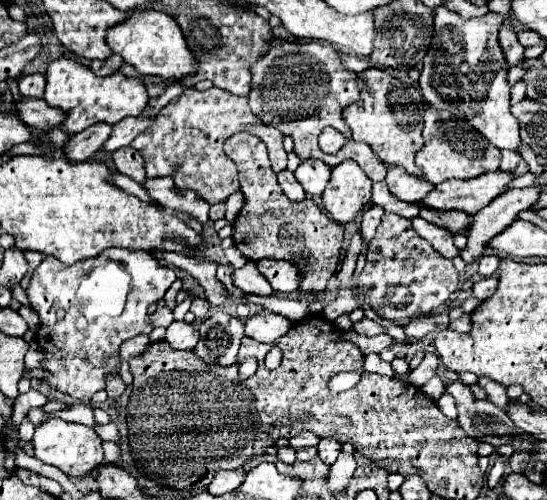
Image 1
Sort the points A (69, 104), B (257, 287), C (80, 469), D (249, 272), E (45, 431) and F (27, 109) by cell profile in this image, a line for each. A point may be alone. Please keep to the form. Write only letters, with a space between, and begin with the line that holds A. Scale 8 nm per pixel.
A
B D
C E
F

